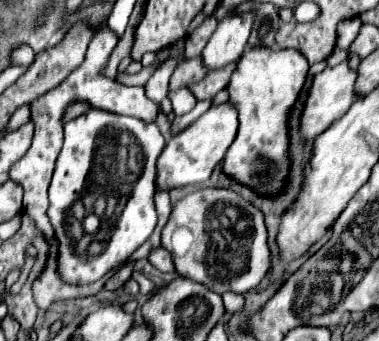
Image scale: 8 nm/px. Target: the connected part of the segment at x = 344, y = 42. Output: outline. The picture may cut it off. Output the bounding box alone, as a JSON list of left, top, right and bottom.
[338,17,362,49]

